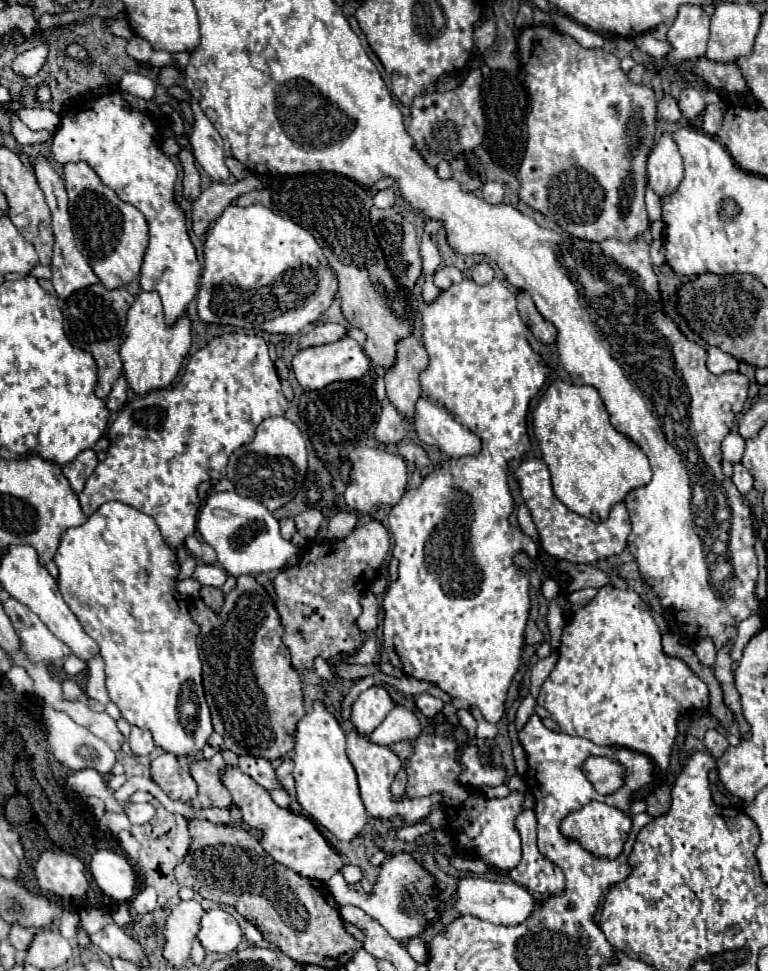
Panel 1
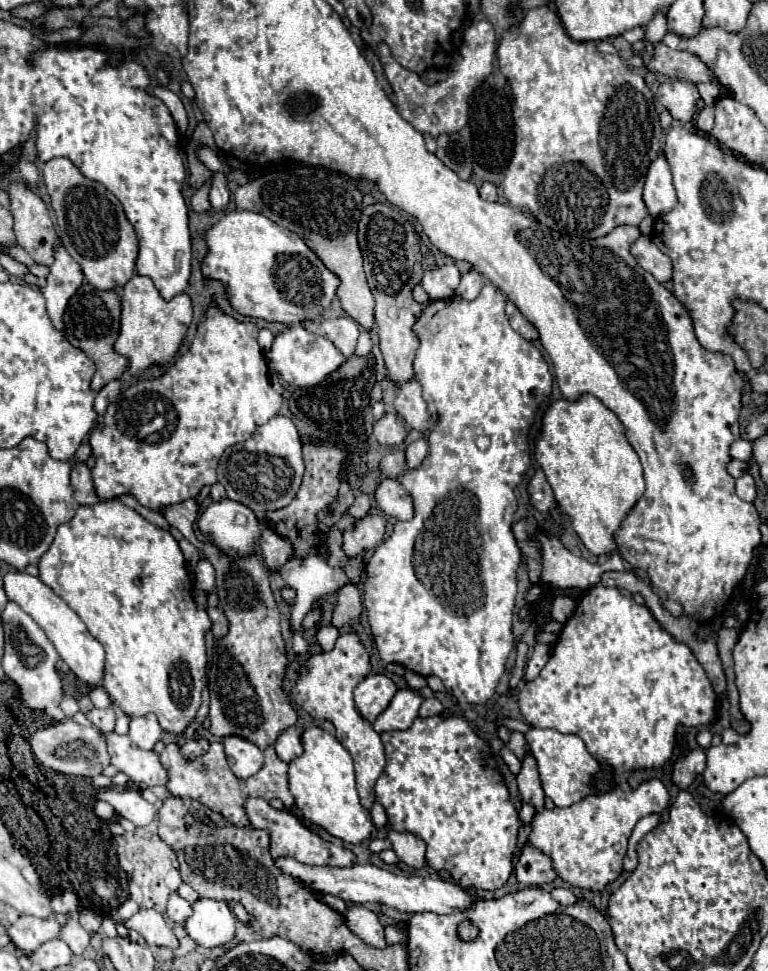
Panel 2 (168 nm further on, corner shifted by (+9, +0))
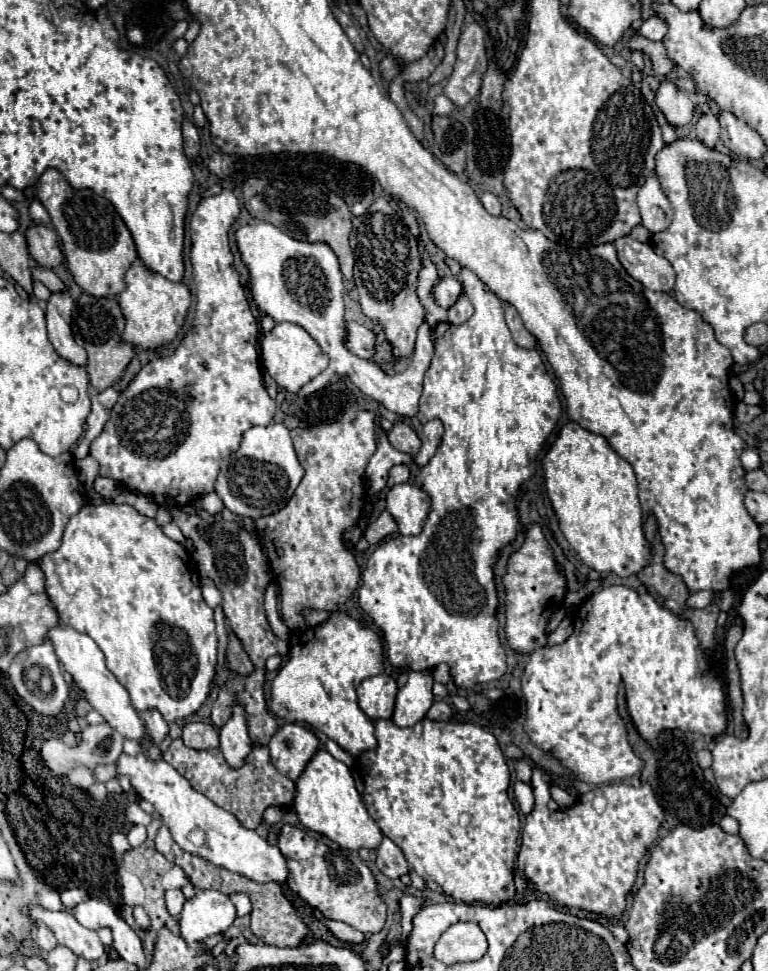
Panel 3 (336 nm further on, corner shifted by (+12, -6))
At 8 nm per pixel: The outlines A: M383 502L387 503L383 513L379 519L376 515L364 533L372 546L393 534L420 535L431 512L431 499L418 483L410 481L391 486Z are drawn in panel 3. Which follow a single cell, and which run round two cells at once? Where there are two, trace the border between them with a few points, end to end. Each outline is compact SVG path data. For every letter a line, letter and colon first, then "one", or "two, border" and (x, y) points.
A: two, border (383, 508), (395, 519), (398, 533)

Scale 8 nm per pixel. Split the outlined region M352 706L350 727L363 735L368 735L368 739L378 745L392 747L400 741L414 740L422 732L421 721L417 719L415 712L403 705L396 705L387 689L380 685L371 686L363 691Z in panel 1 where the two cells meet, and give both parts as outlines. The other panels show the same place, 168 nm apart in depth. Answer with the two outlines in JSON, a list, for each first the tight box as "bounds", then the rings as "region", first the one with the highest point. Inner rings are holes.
[{"bounds":[350,685,396,736],"region":[[[374,685],[359,694],[352,706],[350,727],[369,736],[396,707],[396,704],[385,687]]]},{"bounds":[368,704,422,747],"region":[[[398,704],[368,739],[378,745],[392,747],[400,741],[414,740],[422,732],[421,727],[421,721],[417,719],[415,712]]]}]

